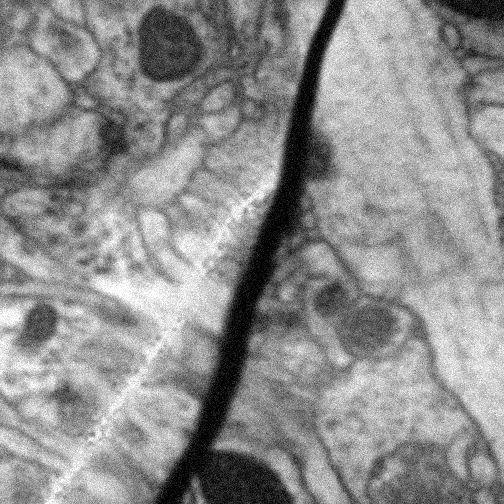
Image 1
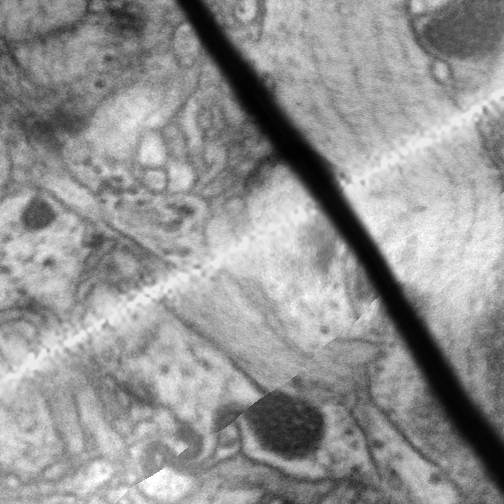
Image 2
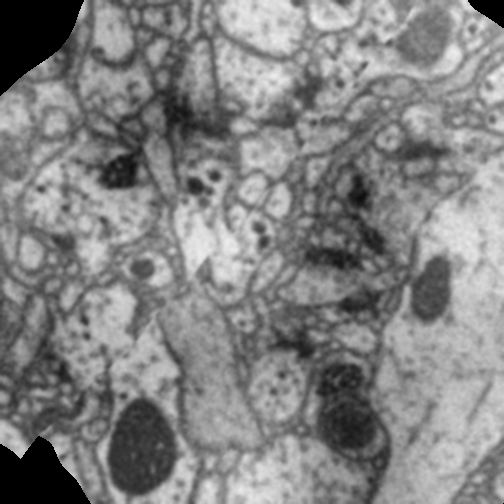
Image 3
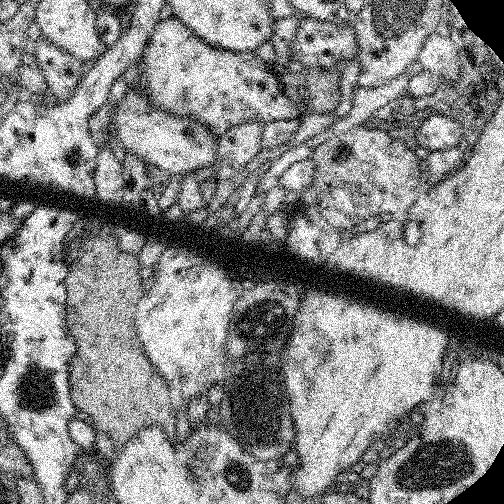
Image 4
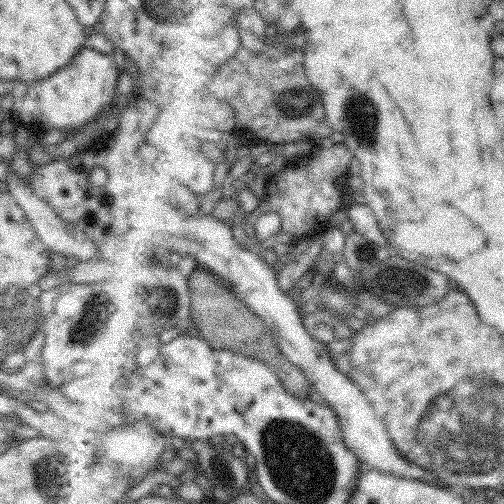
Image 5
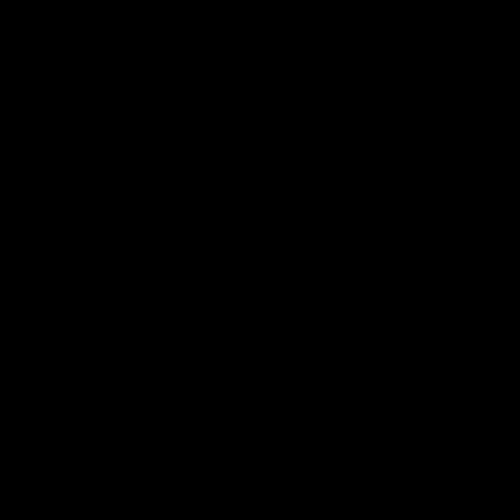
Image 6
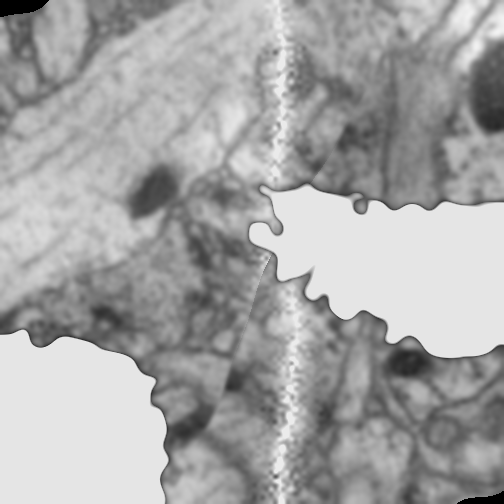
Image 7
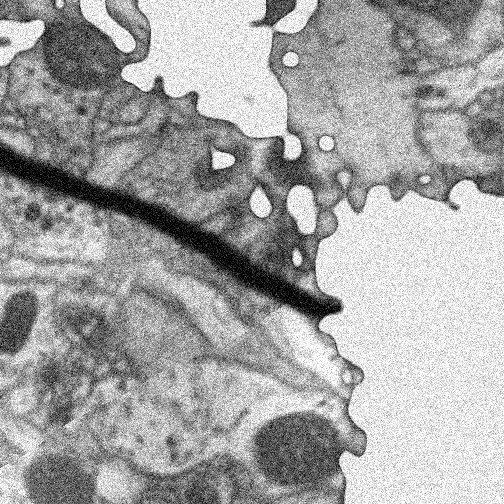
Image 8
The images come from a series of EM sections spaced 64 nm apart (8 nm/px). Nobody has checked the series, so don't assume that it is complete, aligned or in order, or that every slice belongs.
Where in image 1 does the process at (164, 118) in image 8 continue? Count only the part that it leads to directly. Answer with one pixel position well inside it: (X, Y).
(218, 124)

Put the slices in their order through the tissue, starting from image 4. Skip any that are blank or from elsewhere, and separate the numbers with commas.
4, 2, 3, 7, 1, 5, 8

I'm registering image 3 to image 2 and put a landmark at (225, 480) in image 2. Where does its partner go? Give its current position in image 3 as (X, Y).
(68, 455)

